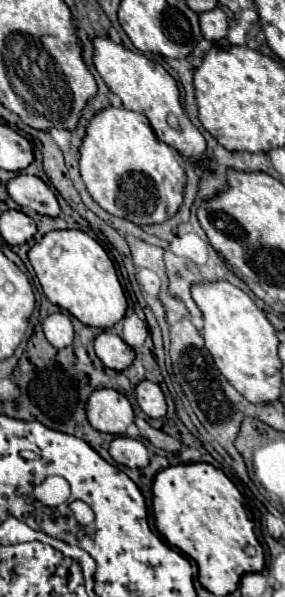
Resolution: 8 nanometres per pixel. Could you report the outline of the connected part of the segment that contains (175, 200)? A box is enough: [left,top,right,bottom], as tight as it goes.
[80,107,186,225]

